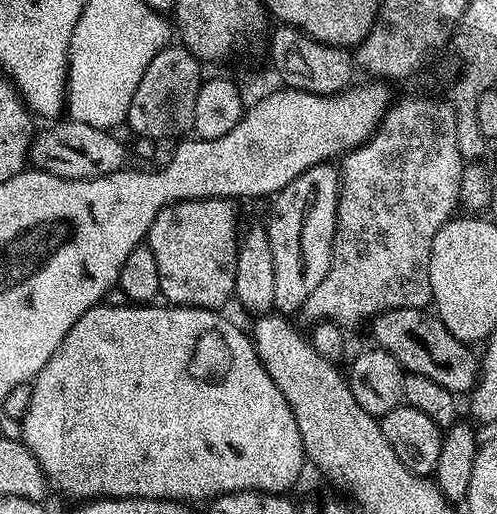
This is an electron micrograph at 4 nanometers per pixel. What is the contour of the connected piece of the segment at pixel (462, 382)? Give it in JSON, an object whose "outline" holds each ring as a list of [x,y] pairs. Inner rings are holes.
{"outline":[[[425,308],[391,309],[377,314],[370,323],[374,342],[380,349],[395,356],[408,373],[428,376],[435,383],[458,396],[470,393],[480,377],[480,361],[466,343],[445,328],[442,320]]]}

